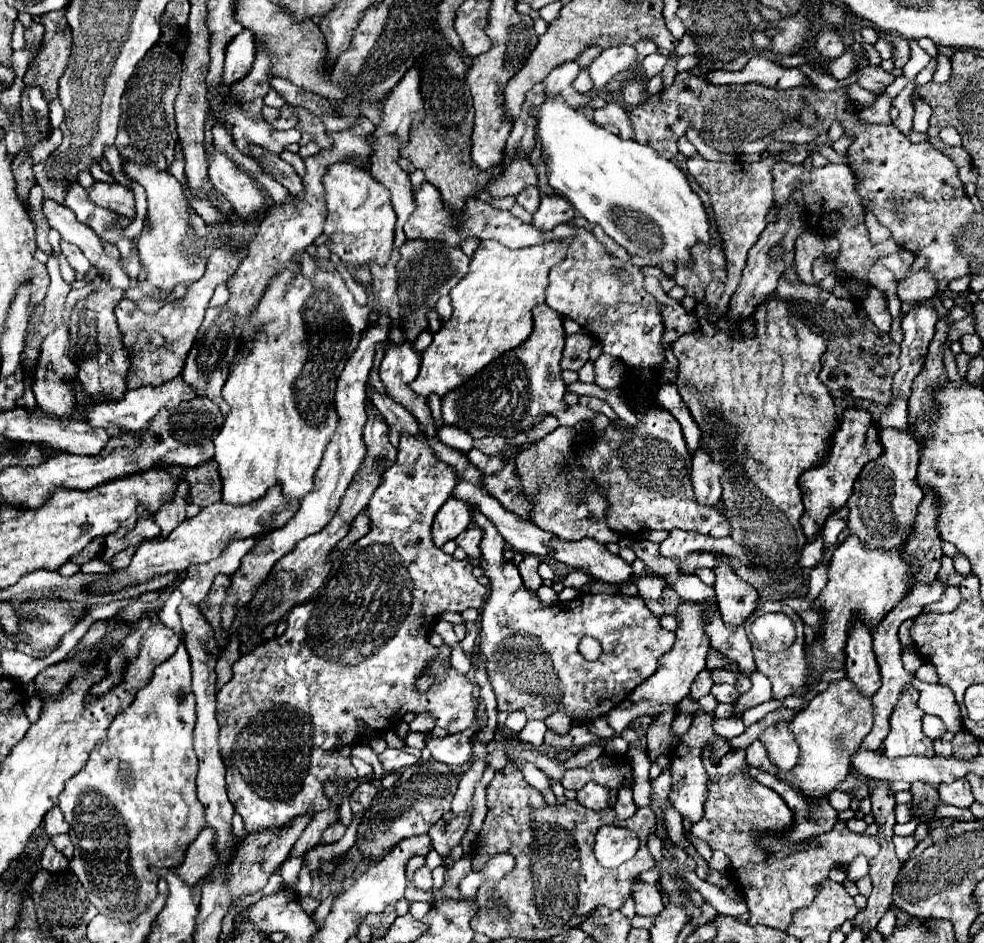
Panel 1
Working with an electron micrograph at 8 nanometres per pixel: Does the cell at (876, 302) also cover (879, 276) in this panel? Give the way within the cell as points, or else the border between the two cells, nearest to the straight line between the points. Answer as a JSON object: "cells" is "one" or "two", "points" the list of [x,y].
{"cells":"two","points":[[868,286],[879,288],[879,290],[882,290],[886,294],[888,309],[891,313],[892,319]]}

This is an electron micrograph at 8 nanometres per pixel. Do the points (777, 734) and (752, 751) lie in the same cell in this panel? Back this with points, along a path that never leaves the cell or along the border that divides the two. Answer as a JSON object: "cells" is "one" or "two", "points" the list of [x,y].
{"cells":"two","points":[[759,739],[763,743],[764,749],[766,749],[766,751],[768,752],[768,757],[780,768],[780,771]]}

